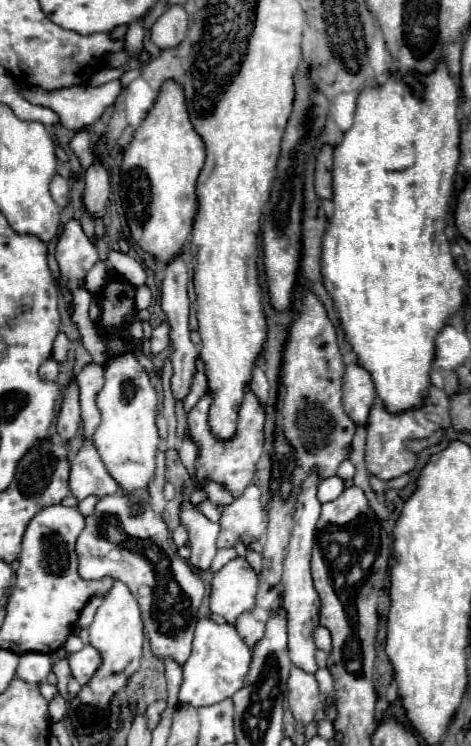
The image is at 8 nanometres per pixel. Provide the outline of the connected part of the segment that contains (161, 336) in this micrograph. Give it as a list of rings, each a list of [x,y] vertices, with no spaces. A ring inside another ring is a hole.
[[[166,321],[160,323],[158,327],[154,327],[152,339],[150,339],[150,353],[152,353],[152,355],[158,355],[160,351],[164,351],[164,349],[168,347],[168,343],[170,343],[168,333],[170,333],[170,327],[168,327]]]

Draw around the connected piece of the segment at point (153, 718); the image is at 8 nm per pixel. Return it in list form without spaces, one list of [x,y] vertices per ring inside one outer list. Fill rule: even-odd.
[[[154,701],[152,705],[148,705],[146,709],[146,717],[148,717],[148,725],[154,729],[160,723],[160,717],[166,709],[166,701]]]

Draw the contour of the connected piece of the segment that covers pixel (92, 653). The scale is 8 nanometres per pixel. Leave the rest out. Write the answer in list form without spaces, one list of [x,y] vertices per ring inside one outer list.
[[[86,645],[84,649],[72,653],[68,659],[70,659],[72,677],[74,677],[80,685],[88,683],[90,677],[92,677],[92,675],[96,673],[96,669],[100,667],[100,653],[98,653],[94,647],[90,647],[90,645]]]

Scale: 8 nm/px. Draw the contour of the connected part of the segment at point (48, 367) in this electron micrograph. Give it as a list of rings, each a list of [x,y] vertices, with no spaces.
[[[48,359],[40,365],[40,377],[46,381],[56,381],[58,377],[58,363],[54,359]]]

